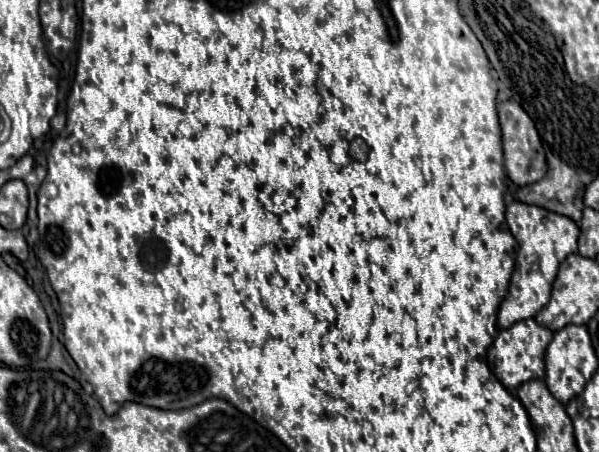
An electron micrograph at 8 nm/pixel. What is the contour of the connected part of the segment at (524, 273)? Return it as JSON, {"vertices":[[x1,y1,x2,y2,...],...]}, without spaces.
{"vertices":[[513,201,507,211,507,225,513,233,513,237,519,243,519,255,517,255,517,267,511,277,509,293,499,309,499,327,507,329,517,321,535,317,549,301,551,297,551,283,557,275,559,263,569,255,577,251,577,237,579,227,559,213,547,211,537,205,527,205,521,201]]}

